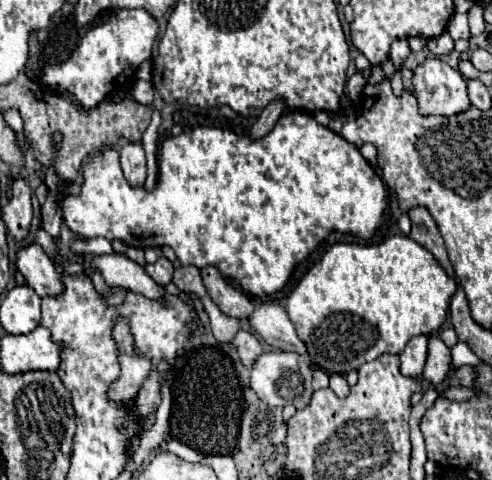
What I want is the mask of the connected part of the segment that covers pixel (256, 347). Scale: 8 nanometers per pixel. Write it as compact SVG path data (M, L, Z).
M240 329L240 331L236 333L236 337L234 337L232 343L234 343L234 347L236 347L236 351L238 351L242 363L248 365L248 367L250 367L250 365L256 361L256 357L262 353L260 341L258 341L250 331L246 331L246 329Z

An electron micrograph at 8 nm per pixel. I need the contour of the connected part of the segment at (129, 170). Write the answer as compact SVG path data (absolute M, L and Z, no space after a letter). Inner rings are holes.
M128 143L120 149L120 165L126 181L132 187L142 187L146 181L146 155L138 143Z

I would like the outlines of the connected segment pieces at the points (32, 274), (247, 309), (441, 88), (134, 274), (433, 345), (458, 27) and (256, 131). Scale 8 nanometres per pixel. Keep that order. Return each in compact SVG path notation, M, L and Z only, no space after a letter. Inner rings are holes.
M30 243L22 247L16 253L16 267L26 277L26 283L40 295L58 295L64 291L64 285L60 281L60 275L56 273L56 267L52 265L50 257L44 253L44 249L36 243Z
M204 267L202 269L202 279L206 285L206 291L210 295L210 299L218 305L218 309L228 315L228 317L236 317L236 319L246 319L252 315L254 305L248 299L248 295L244 295L240 289L232 287L220 273L216 267Z
M426 59L418 65L414 93L422 115L456 115L470 107L466 79L440 59Z
M118 253L100 255L92 261L92 265L104 275L110 287L124 287L124 289L142 293L144 297L152 297L152 299L162 299L164 295L164 287L154 283L144 273L144 269L132 259L128 259L126 255L118 255Z
M432 335L428 345L428 361L424 367L424 379L428 379L434 385L440 385L448 377L450 369L452 369L450 349L442 343L440 337Z
M456 13L456 15L450 19L450 23L448 23L448 33L450 33L454 39L460 39L460 37L470 39L469 25L466 25L464 15Z
M282 99L270 101L270 103L266 105L266 109L260 113L260 117L256 119L256 123L252 125L252 129L250 129L250 137L260 139L260 137L264 137L266 133L270 133L272 127L276 125L276 121L280 119L280 115L282 115L284 111L286 111L286 105L284 105Z

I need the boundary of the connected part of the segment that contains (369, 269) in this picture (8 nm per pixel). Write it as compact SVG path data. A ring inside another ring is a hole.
M390 235L390 237L384 237L380 241L370 241L370 243L336 243L332 245L326 255L300 279L300 283L296 285L296 289L290 293L288 297L288 303L286 303L286 311L292 319L292 323L296 325L298 329L298 335L300 339L306 343L308 347L308 361L310 361L310 367L318 367L318 369L324 369L326 373L340 373L340 375L346 375L348 371L352 369L358 369L360 365L364 365L366 361L372 361L376 359L378 355L382 353L400 353L406 343L416 337L416 335L432 335L440 329L440 325L446 321L446 315L448 315L448 305L450 305L450 299L452 295L456 293L456 279L450 277L444 267L434 259L434 255L424 249L420 243L412 241L408 235Z

